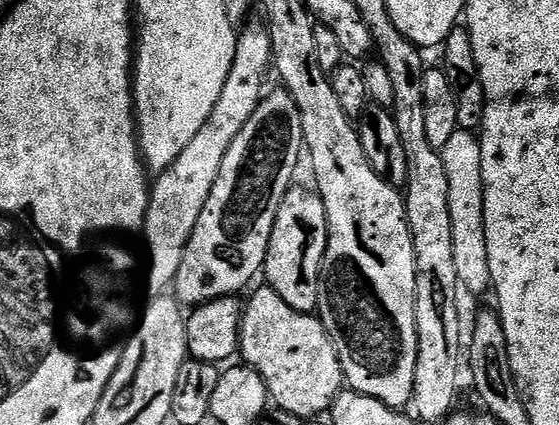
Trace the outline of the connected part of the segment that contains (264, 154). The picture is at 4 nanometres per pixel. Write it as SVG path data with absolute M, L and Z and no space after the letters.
M285 89L278 90L272 95L271 92L264 94L253 117L249 117L249 122L245 124L245 129L237 133L237 141L229 145L225 161L221 161L221 173L213 185L213 193L209 193L209 201L205 201L201 217L197 217L197 229L193 229L193 237L189 237L185 257L181 257L181 269L177 269L173 291L180 304L202 305L211 303L214 299L238 296L238 291L255 274L263 271L269 237L273 233L273 221L277 221L277 209L281 209L285 193L293 186L291 178L299 167L299 155L301 159L305 151L301 113L291 94Z

